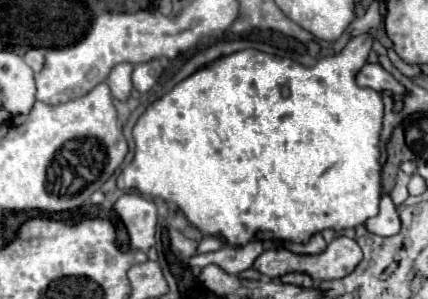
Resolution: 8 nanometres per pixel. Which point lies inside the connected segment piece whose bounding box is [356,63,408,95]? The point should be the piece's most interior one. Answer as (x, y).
(373, 76)

